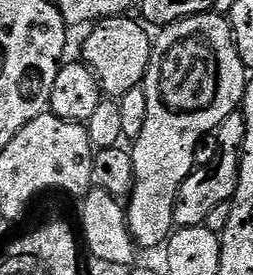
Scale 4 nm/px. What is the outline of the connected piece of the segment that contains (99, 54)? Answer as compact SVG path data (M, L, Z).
M116 16L94 23L91 34L82 39L82 61L95 73L108 99L121 99L125 92L133 92L133 88L142 86L153 49L152 35L147 35L146 29L148 27L142 21L134 22L131 16Z

